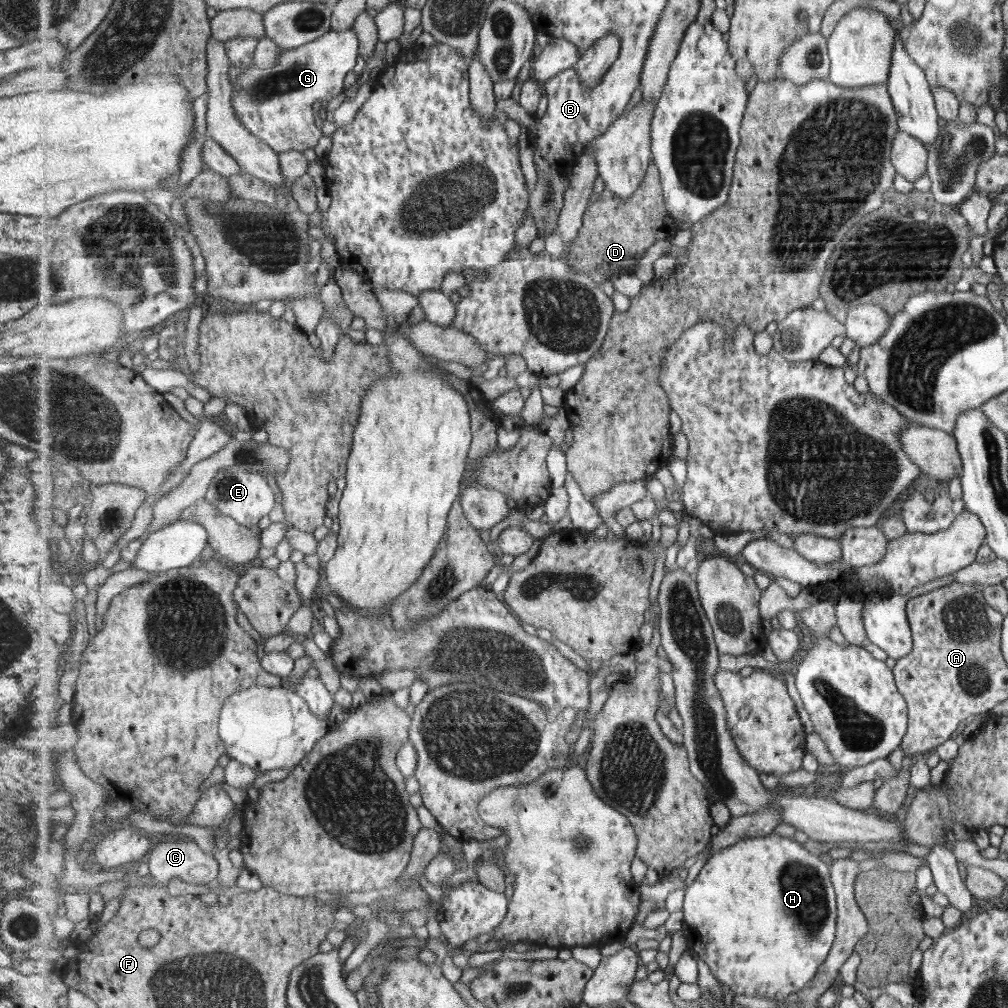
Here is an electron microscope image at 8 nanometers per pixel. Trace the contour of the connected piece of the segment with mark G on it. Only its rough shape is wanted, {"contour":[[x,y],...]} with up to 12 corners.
{"contour":[[331,30],[246,66],[236,114],[279,154],[315,148],[360,40]]}

